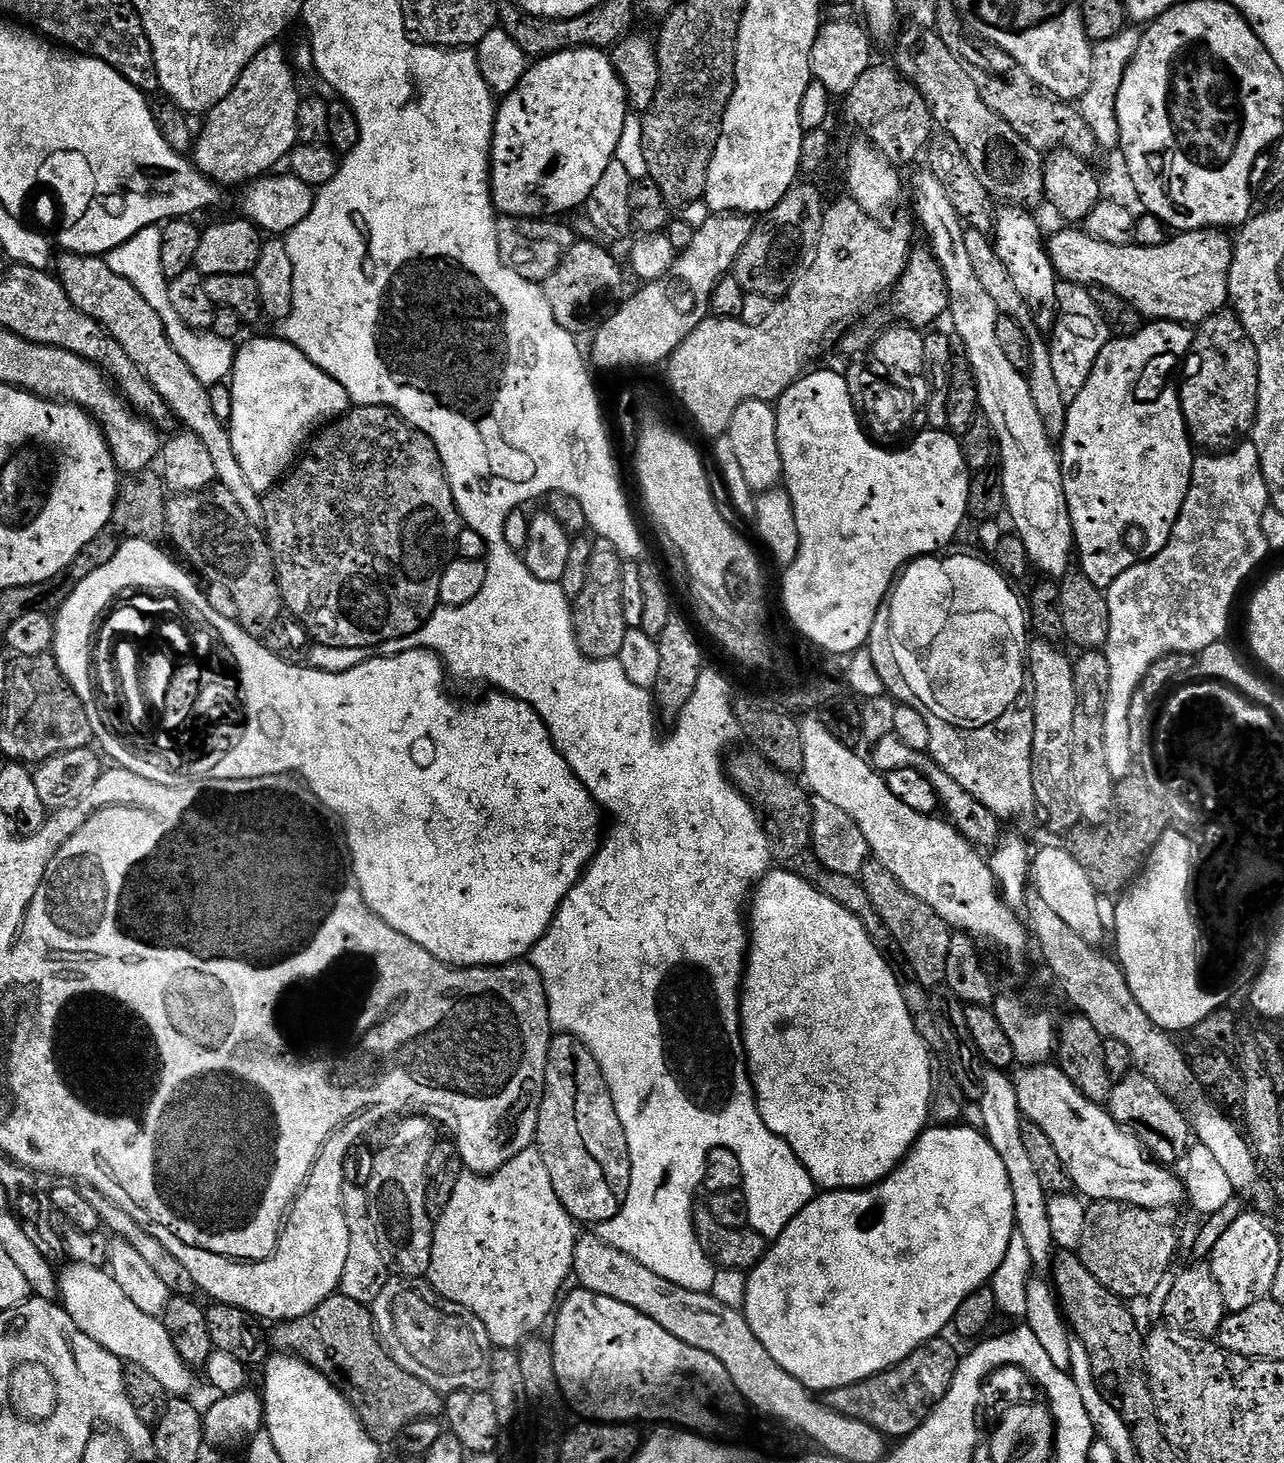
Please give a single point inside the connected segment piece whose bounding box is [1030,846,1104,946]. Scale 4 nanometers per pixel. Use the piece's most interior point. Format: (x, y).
(1060, 881)

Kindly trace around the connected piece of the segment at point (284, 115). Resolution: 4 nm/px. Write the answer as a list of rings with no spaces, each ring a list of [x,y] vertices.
[[[279,43],[266,46],[242,70],[234,90],[218,102],[203,117],[204,129],[199,129],[194,140],[194,163],[202,175],[213,180],[215,184],[227,186],[227,184],[247,185],[261,176],[271,173],[272,168],[280,159],[287,157],[292,149],[297,147],[298,137],[298,106],[302,99],[302,93],[296,89],[296,76],[293,65],[290,63],[290,56],[287,51],[280,49]]]

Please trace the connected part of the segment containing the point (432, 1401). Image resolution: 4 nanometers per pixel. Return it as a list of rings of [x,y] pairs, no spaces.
[[[339,1294],[327,1296],[310,1314],[297,1320],[285,1320],[271,1329],[270,1344],[277,1353],[291,1354],[318,1369],[343,1392],[367,1428],[370,1438],[387,1446],[402,1434],[402,1426],[410,1426],[422,1418],[436,1418],[444,1411],[445,1397],[434,1386],[414,1378],[382,1346],[372,1321],[369,1305],[354,1302]]]

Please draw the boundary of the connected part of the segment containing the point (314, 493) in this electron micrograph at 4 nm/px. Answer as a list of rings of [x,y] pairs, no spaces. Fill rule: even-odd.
[[[365,404],[353,407],[343,416],[321,427],[306,451],[295,461],[294,467],[269,492],[263,493],[263,531],[272,547],[272,560],[276,563],[276,581],[285,609],[299,620],[308,630],[308,635],[316,644],[335,648],[375,648],[391,640],[401,640],[414,634],[436,612],[440,604],[440,583],[448,563],[456,556],[456,543],[462,527],[460,511],[454,502],[444,463],[434,446],[434,442],[424,432],[409,427],[391,408],[381,408],[379,404]]]

